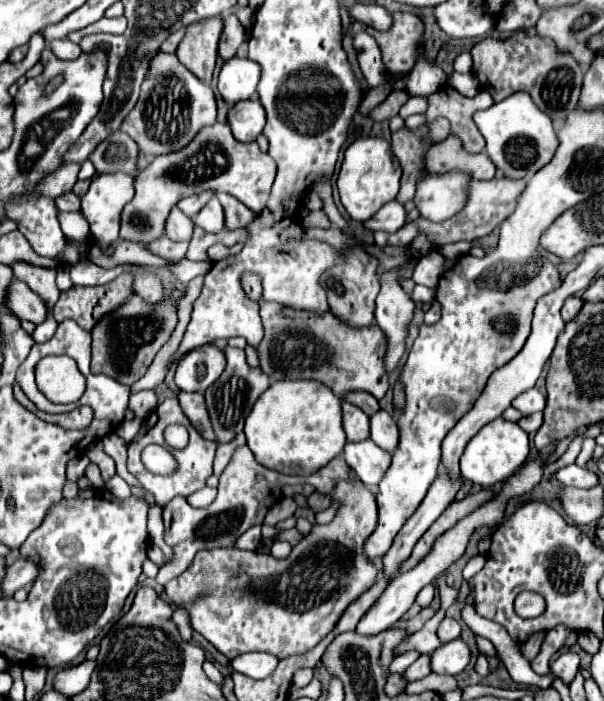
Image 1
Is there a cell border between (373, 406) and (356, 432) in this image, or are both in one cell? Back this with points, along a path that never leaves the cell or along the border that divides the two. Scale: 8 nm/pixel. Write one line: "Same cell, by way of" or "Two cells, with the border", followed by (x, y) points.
Two cells, with the border (344, 401), (355, 404), (355, 406), (361, 408), (370, 417)

